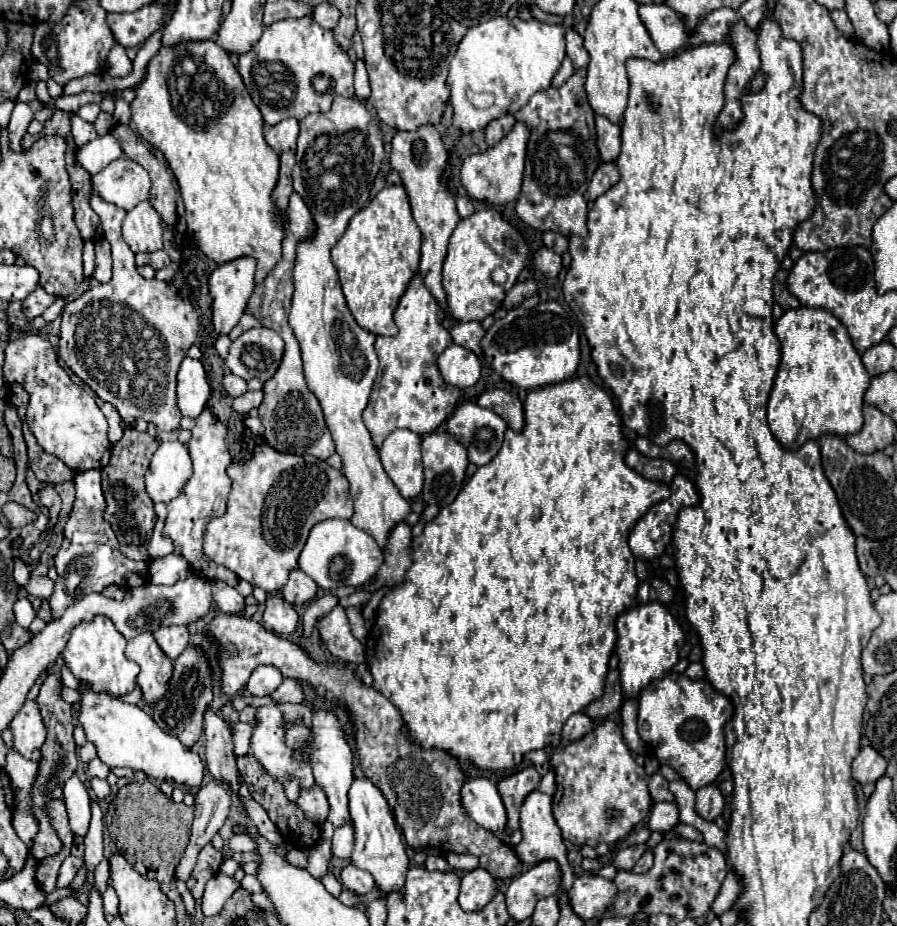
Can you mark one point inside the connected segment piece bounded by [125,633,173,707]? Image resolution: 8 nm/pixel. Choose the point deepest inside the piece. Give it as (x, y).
(156, 668)

